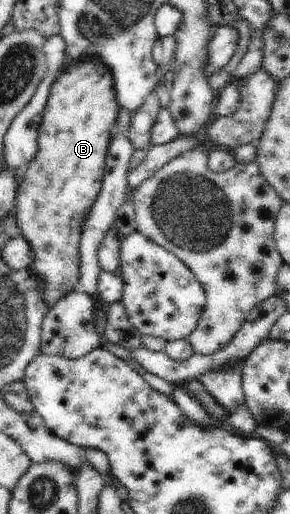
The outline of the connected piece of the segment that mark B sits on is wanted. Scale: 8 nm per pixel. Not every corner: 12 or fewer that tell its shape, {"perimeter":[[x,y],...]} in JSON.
{"perimeter":[[98,58],[50,88],[16,222],[52,308],[83,226],[120,106]]}

